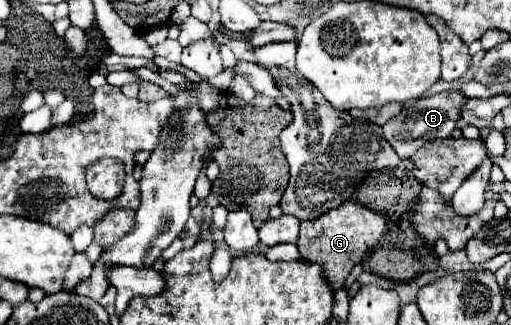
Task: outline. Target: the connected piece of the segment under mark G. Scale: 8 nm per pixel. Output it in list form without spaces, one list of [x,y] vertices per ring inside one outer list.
[[[347,201],[341,207],[327,211],[325,215],[313,221],[303,221],[297,247],[301,259],[319,261],[321,265],[327,265],[327,277],[331,277],[331,287],[337,291],[339,287],[343,287],[349,271],[357,263],[361,263],[365,253],[381,239],[383,231],[385,231],[385,219],[381,213],[375,213],[355,201]]]

